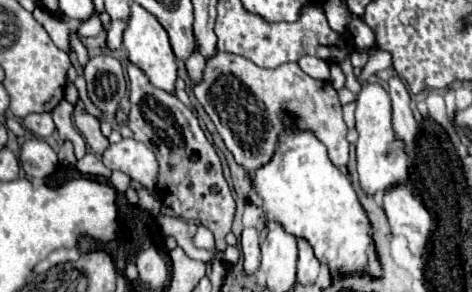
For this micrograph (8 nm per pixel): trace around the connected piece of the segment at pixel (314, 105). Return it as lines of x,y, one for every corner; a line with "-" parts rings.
216,52
212,60
206,60
202,82
194,86
196,100
204,106
212,118
226,148
234,154
236,162
252,174
256,168
270,162
278,136
282,132
280,112
294,116
298,130
312,130
316,138
328,148
328,156
334,166
348,164
348,140
346,124
342,120
342,106
338,92
330,82
308,76
298,64
282,64
274,70
260,68
252,60
228,52

